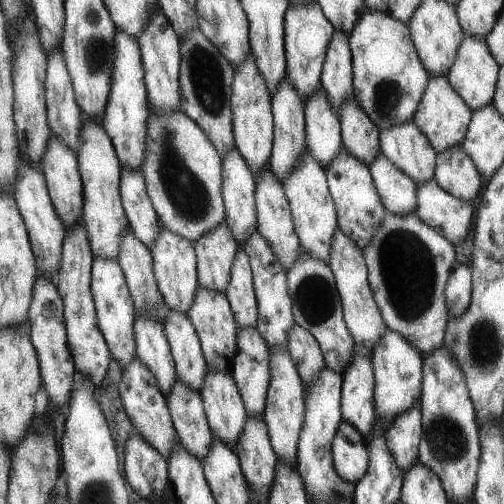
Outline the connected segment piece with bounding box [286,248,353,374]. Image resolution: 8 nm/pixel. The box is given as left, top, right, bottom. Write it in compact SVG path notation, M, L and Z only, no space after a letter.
M300 248L299 256L286 272L286 285L287 294L292 300L294 323L305 328L315 338L324 360L324 367L337 374L343 374L347 362L353 356L353 343L343 322L339 294L328 264L313 258Z

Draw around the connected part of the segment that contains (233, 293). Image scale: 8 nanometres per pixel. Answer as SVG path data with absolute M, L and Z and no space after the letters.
M239 246L231 260L229 282L225 286L235 324L237 326L255 327L257 317L257 303L252 284L252 274L247 255Z

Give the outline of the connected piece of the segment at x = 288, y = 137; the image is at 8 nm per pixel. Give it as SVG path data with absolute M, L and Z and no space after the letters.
M287 78L276 86L273 96L270 96L270 110L272 112L273 122L273 141L270 149L270 158L268 161L268 169L275 174L275 178L279 182L283 182L287 178L287 172L299 162L299 156L305 152L306 144L304 140L304 98L299 96Z

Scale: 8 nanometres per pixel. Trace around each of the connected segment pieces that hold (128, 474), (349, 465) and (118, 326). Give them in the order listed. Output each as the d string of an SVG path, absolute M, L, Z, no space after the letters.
M137 432L125 440L123 474L135 494L143 500L155 500L167 488L167 462Z
M341 421L331 440L333 468L337 476L345 482L359 482L368 465L368 452L365 437L361 436L351 424Z
M93 258L90 268L90 294L94 304L96 324L107 345L110 357L120 367L135 360L135 340L133 340L133 322L135 322L133 301L123 276L123 271L116 260Z

